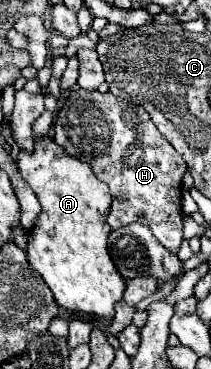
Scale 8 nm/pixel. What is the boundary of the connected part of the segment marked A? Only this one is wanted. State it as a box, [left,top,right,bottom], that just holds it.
[17,136,125,318]

